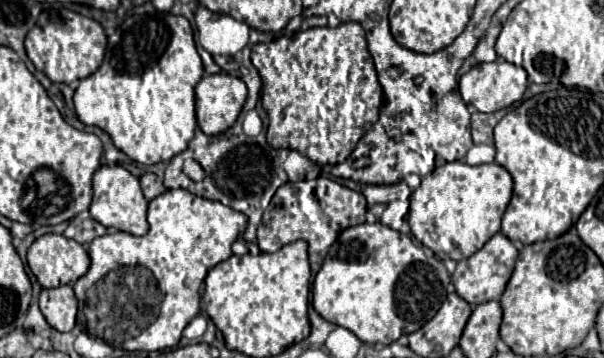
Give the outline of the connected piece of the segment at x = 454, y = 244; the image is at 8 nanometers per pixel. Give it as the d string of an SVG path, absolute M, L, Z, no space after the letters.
M458 160L448 162L444 166L438 166L430 176L422 178L422 184L412 192L408 224L412 228L414 238L420 244L428 246L440 260L470 258L500 230L500 220L502 220L502 214L504 214L510 198L512 198L512 176L500 164L492 162L492 164L470 166L470 164L458 162Z

